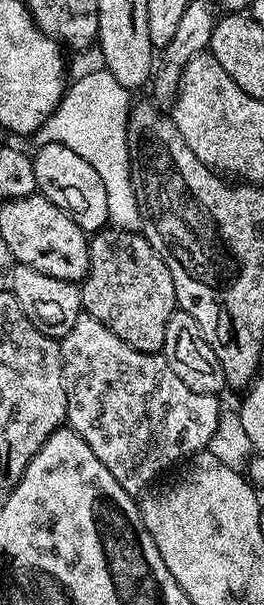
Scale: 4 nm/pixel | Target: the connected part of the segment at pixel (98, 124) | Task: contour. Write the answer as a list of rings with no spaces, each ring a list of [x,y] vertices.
[[[103,69],[92,71],[65,90],[56,111],[36,130],[34,139],[40,145],[66,145],[66,149],[74,149],[78,157],[90,161],[90,165],[94,165],[94,173],[98,173],[98,177],[102,177],[102,185],[106,185],[109,224],[118,231],[139,232],[140,210],[128,160],[128,95],[129,88],[118,85],[110,72]]]

